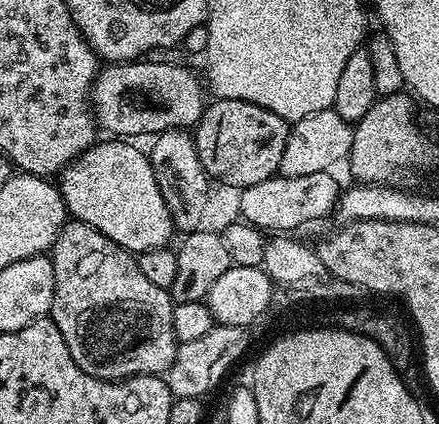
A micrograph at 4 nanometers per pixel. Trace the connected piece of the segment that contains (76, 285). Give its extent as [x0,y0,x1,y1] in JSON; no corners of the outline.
[49,219,179,381]

